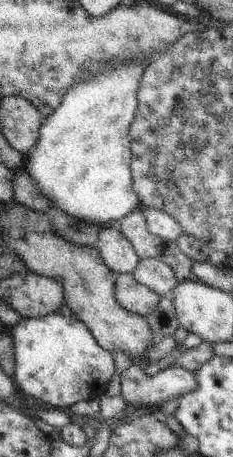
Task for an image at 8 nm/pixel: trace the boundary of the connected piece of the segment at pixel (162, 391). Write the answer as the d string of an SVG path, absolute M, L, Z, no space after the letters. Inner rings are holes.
M136 362L132 367L128 367L124 371L124 375L122 375L120 395L122 395L126 405L135 407L141 405L152 410L159 408L167 400L170 401L176 397L181 398L183 395L190 393L190 391L194 391L196 387L198 387L198 383L194 379L194 373L190 373L186 369L170 366L150 378L144 374L143 365Z

